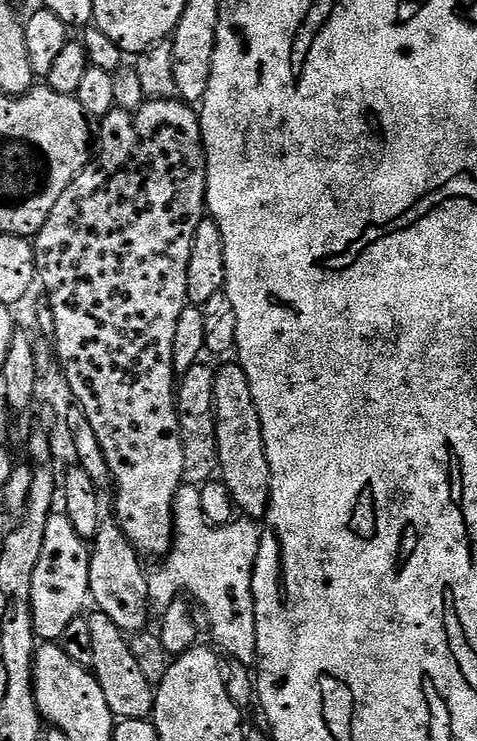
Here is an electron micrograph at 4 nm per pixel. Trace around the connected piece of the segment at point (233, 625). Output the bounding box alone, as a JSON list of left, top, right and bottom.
[148,486,262,666]

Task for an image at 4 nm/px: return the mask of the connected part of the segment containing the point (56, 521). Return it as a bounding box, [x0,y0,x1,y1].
[32,511,90,642]

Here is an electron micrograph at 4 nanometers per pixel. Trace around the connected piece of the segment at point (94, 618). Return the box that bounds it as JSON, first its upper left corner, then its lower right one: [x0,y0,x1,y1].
[87,610,156,720]

